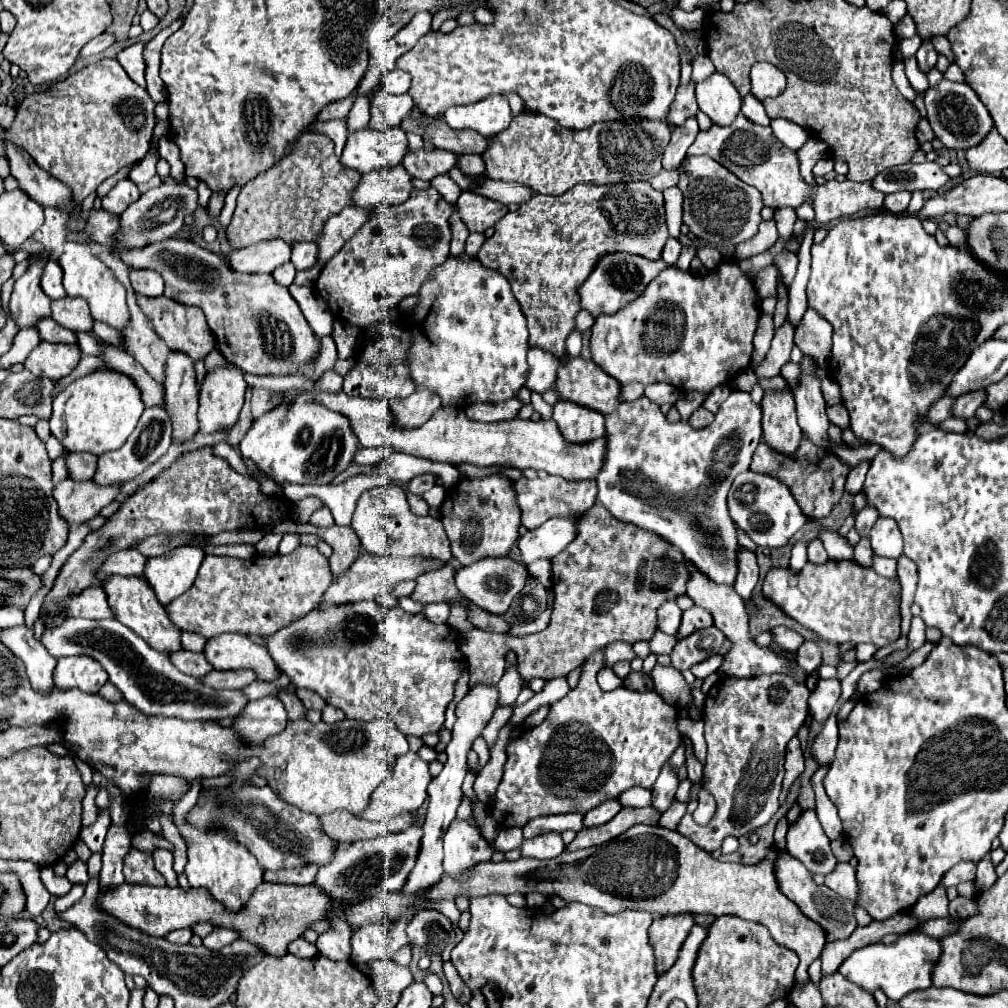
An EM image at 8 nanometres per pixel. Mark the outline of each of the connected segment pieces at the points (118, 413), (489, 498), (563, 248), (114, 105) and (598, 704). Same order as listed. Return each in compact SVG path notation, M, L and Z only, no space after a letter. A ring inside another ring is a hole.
M113 368L95 370L83 378L73 380L63 392L57 394L53 400L53 414L49 418L51 434L55 434L69 452L93 452L99 456L125 444L143 410L145 404L141 390L133 378Z
M495 472L483 478L461 478L455 486L447 488L441 504L441 522L451 542L451 552L461 566L469 566L487 556L507 556L519 538L521 510L513 494L513 480Z
M619 182L607 186L577 184L561 196L533 196L531 202L519 206L517 212L507 212L495 226L495 234L485 240L477 258L497 272L501 272L521 304L529 328L529 346L541 346L557 354L565 354L565 338L575 328L575 314L579 312L577 288L589 276L597 260L607 252L625 250L651 260L661 258L661 250L669 238L663 210L663 194L653 190L649 182Z
M103 58L97 64L69 74L69 78L57 82L53 88L27 96L17 108L17 118L5 138L27 150L45 172L67 184L73 190L73 198L81 202L119 168L143 160L155 128L153 108L155 102L149 98L147 90L137 86L115 58Z
M597 652L585 660L583 674L577 688L573 688L565 698L555 702L543 720L543 724L525 730L509 748L507 764L501 778L501 784L493 802L493 818L499 826L525 826L527 820L535 816L581 812L595 808L597 804L617 798L621 792L641 786L653 788L661 766L671 758L679 746L681 734L677 730L677 710L669 706L657 692L635 692L625 686L619 686L611 692L605 692L597 684L597 672L603 666Z

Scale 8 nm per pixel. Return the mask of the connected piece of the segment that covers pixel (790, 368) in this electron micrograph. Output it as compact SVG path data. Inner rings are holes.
M787 362L783 368L781 368L781 374L783 374L783 378L789 382L789 386L791 386L791 390L795 388L795 382L799 382L799 368L797 368L797 364L795 362Z

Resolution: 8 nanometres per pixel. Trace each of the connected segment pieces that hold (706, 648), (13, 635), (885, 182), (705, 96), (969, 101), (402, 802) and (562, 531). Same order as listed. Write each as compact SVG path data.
M715 626L703 628L693 632L691 636L683 638L677 642L677 646L671 652L671 664L677 670L689 670L693 664L703 662L705 658L715 656L721 646L723 646L725 634L721 634L721 630L717 630Z
M15 626L15 628L5 628L1 642L25 662L29 682L33 690L39 694L49 694L49 690L55 688L53 682L53 668L55 668L55 658L33 638L33 630L25 626Z
M923 162L923 164L901 164L893 166L889 170L883 170L871 180L871 186L883 194L893 194L899 190L939 190L945 186L949 176L941 170L935 162Z
M715 72L697 84L695 94L699 108L719 126L729 126L741 110L741 94L721 72Z
M947 78L939 80L925 92L925 108L931 130L947 150L969 150L983 142L989 130L995 128L987 108L981 104L979 96L965 82L953 82Z
M409 750L407 754L403 754L403 756L397 758L393 776L373 792L369 808L363 814L359 814L359 816L367 818L367 820L375 820L375 822L389 822L393 816L397 816L401 812L417 810L423 804L423 800L427 798L427 786L429 786L429 782L431 782L429 764L425 760L421 760L417 752Z
M551 518L543 526L525 532L517 546L523 562L529 566L535 560L553 560L573 542L575 534L575 518Z

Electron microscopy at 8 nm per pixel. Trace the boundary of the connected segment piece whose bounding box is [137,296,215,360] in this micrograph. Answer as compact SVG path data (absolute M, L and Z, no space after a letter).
M137 296L137 304L143 310L143 314L151 320L153 330L165 340L165 344L171 350L181 350L189 354L193 360L199 360L199 358L205 358L215 348L215 336L209 330L201 310L197 310L195 306L181 306L179 302L173 302L171 298L165 298L165 296L157 296L157 298Z

